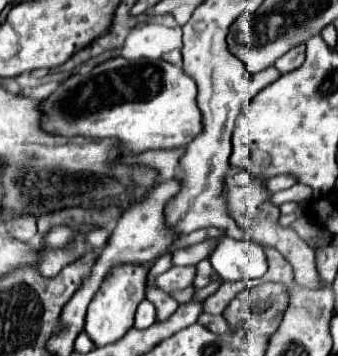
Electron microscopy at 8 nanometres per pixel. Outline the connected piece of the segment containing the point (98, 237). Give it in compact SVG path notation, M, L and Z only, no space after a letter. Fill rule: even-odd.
M100 228L91 231L86 236L86 242L90 244L93 248L100 248L105 246L111 232L106 228Z

